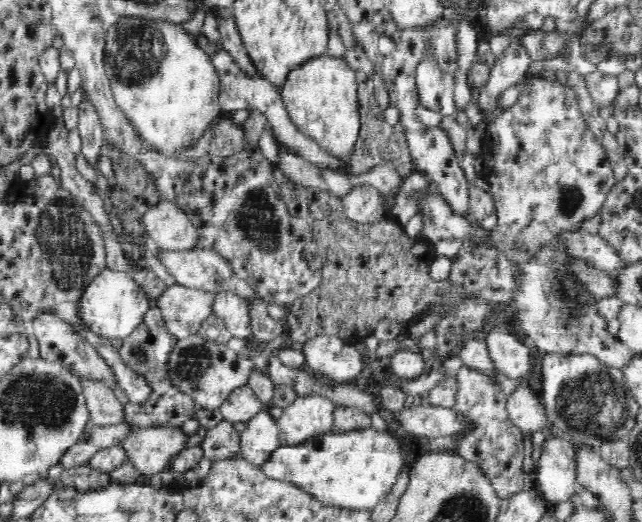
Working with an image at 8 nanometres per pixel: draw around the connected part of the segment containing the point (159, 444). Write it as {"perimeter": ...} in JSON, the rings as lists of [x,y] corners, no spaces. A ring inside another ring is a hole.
{"perimeter":[[[141,427],[130,430],[120,447],[126,453],[126,460],[132,462],[138,472],[153,475],[169,468],[174,455],[186,447],[187,435],[179,427]]]}

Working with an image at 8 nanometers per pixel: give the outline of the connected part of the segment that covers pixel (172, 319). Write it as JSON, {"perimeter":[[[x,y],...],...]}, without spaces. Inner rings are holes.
{"perimeter":[[[174,284],[158,298],[158,308],[170,334],[182,340],[201,333],[205,320],[212,315],[215,294]]]}

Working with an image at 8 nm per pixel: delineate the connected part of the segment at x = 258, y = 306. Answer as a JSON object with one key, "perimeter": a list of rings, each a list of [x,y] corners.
{"perimeter":[[[254,302],[254,306],[249,306],[249,317],[251,322],[251,337],[258,344],[272,342],[276,336],[286,336],[284,322],[270,317],[267,310],[267,303]]]}

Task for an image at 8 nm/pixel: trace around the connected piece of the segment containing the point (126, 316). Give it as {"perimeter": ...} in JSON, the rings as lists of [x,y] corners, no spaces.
{"perimeter":[[[105,269],[94,278],[83,291],[82,297],[76,303],[75,316],[82,328],[90,333],[103,336],[107,339],[126,338],[142,322],[149,310],[149,299],[141,287],[126,272],[114,272]]]}

